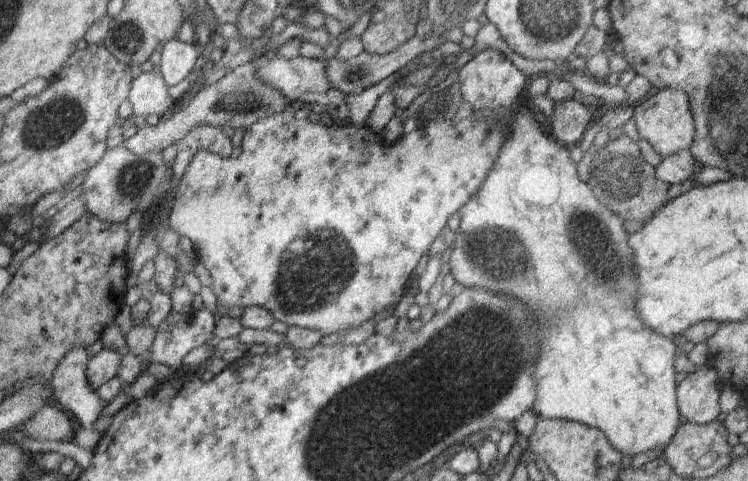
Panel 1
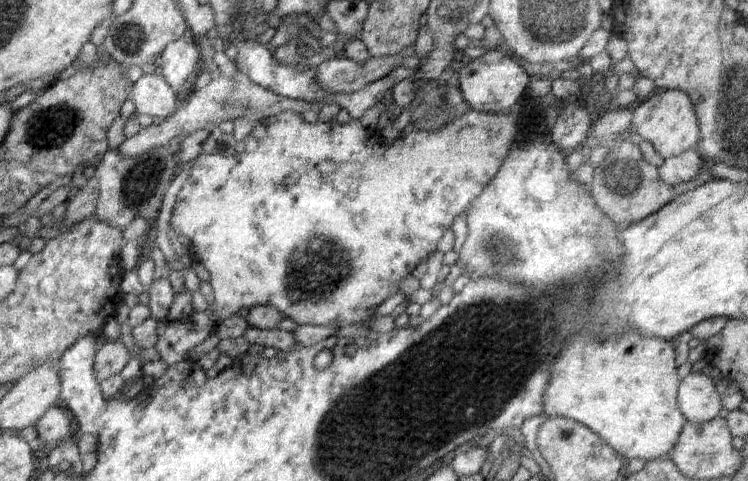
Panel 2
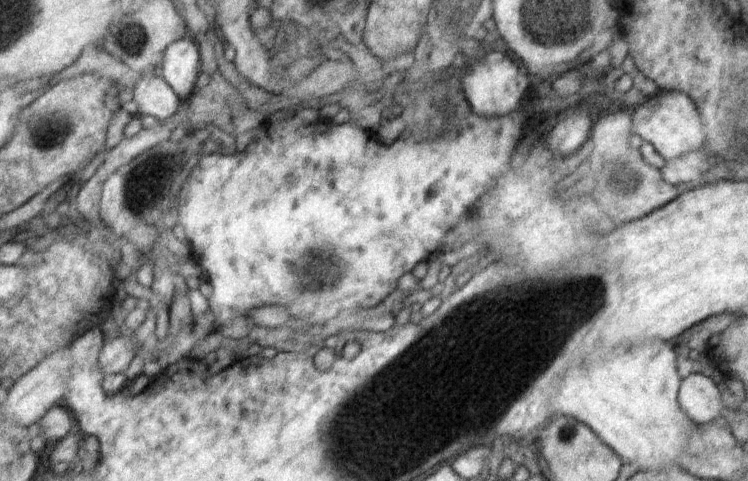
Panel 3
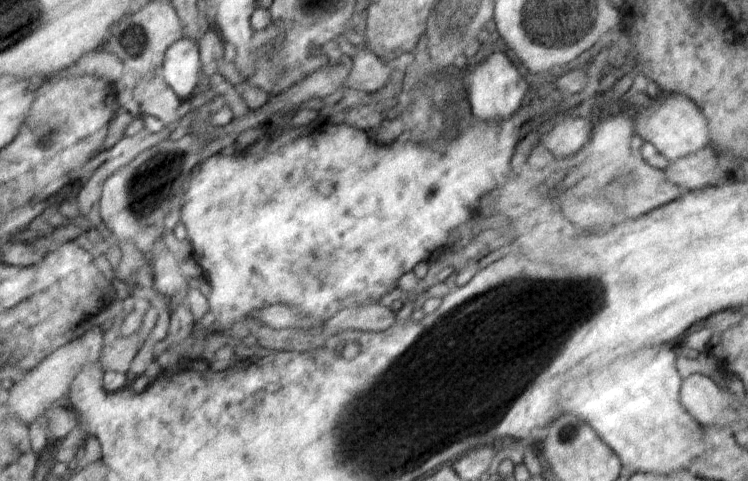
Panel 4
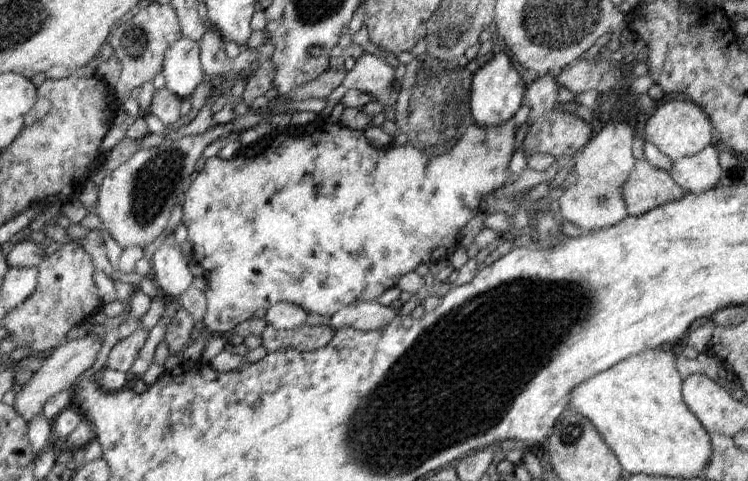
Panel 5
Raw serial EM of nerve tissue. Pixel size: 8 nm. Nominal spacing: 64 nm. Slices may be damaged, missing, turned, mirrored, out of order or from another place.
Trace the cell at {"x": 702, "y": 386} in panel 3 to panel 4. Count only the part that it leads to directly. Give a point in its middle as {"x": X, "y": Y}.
{"x": 702, "y": 399}

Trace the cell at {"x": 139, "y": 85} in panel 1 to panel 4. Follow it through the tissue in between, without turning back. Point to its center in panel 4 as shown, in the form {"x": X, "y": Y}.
{"x": 160, "y": 101}

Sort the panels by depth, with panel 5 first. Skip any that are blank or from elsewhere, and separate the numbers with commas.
5, 4, 3, 2, 1

